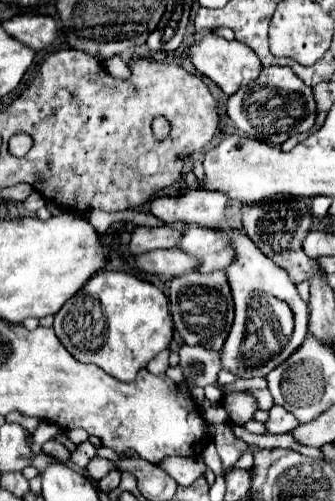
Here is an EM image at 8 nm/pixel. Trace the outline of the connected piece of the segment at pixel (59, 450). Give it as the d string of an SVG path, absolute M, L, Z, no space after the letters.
M51 439L47 441L43 446L42 446L42 451L45 454L48 454L50 456L53 456L57 460L61 462L65 462L70 459L71 453L70 451L59 441L55 439Z

